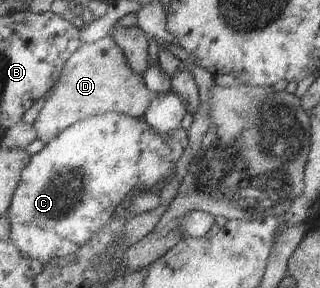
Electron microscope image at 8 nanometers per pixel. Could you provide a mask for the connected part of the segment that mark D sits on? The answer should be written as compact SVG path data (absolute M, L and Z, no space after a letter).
M111 35L94 43L85 43L67 61L62 75L49 94L37 119L34 121L38 138L48 145L66 128L80 120L119 112L135 119L146 116L153 93L144 82L144 76L135 73Z

